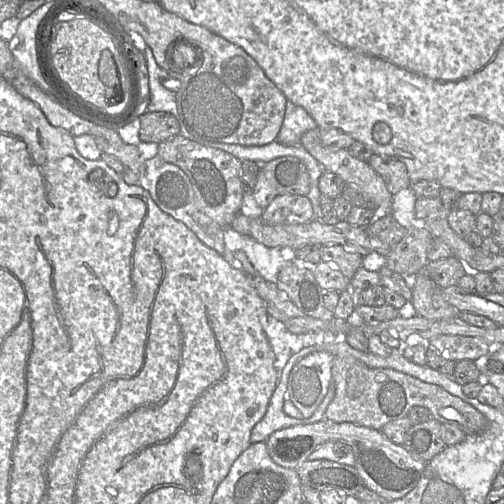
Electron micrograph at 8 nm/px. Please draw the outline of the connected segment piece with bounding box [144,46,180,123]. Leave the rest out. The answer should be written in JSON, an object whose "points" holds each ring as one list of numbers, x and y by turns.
{"points":[[147,46,144,50,146,65,149,75,150,103,148,112,169,112,174,115,180,123,180,114,176,102,176,93,165,88,159,79,160,66,157,64,152,49]]}

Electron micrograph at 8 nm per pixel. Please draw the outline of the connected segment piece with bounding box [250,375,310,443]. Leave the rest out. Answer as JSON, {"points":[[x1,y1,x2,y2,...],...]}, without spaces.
{"points":[[283,375,270,399,264,417,253,427,251,432,251,443,265,442,269,436,280,429,296,425,310,424,309,418,293,418,285,414,283,410]]}

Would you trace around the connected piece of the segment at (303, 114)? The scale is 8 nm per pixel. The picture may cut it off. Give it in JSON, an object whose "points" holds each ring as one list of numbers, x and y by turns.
{"points":[[287,100,277,141,285,145,301,145,303,134,317,128,317,122,304,107]]}

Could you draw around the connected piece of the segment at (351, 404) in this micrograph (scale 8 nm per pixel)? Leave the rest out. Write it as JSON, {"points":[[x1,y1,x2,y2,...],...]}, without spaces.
{"points":[[336,356,334,358,332,379,335,383,335,396,325,412,325,419,332,422,349,422,381,431,389,422,407,417,413,407,422,406,427,408,431,412,432,417,438,422,456,426,467,435,482,434,488,426,488,419,481,412,472,405,462,401,459,397,450,394,442,387,423,382,394,369,370,368,352,356]]}

